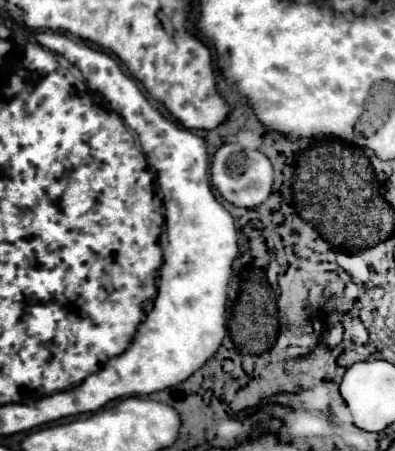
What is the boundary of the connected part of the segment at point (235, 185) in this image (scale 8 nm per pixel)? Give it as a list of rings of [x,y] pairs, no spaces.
[[[224,144],[211,162],[210,182],[224,200],[232,202],[240,208],[254,208],[262,204],[272,190],[272,164],[270,160],[258,152],[242,148],[240,144]]]

